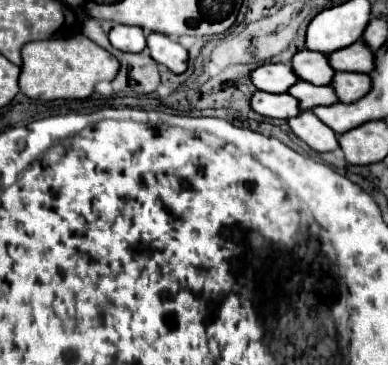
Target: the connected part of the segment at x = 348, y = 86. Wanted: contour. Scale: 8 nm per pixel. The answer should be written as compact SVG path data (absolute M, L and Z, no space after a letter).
M342 71L336 73L332 87L338 91L338 99L342 103L354 103L370 91L370 75Z

